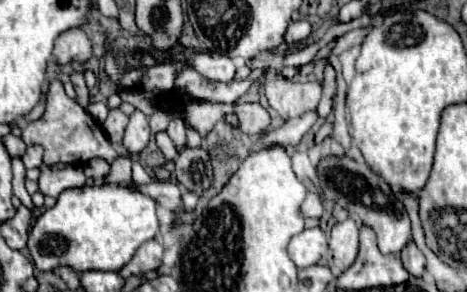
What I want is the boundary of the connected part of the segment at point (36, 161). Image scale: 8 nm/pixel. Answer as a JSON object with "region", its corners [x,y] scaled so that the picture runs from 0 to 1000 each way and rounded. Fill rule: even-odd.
{"region":[[[64,497],[51,531],[47,531],[47,558],[56,565],[56,579],[69,579],[69,572],[86,572],[90,565],[90,524],[94,510],[86,497]]]}

